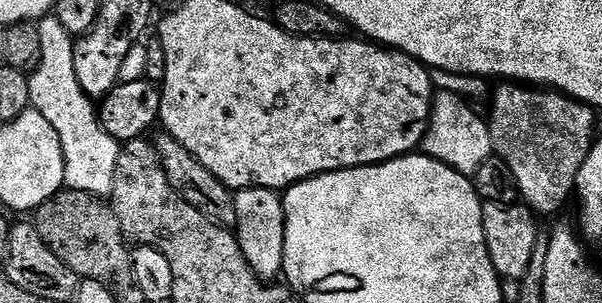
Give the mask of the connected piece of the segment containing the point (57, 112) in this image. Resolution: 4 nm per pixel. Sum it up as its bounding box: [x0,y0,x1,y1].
[29,17,120,197]

